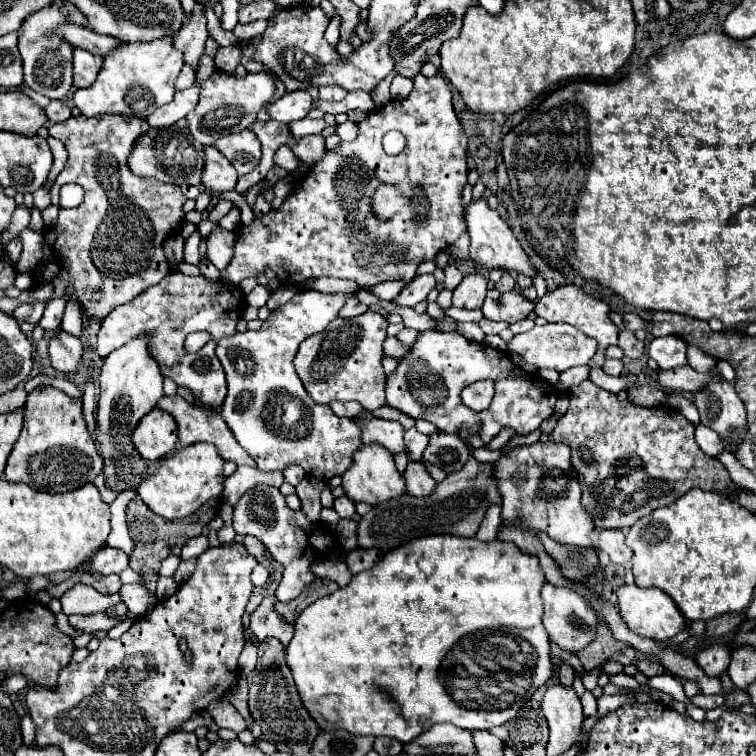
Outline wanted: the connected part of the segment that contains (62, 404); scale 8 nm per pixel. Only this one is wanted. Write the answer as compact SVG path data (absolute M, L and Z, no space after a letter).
M36 387L30 391L24 405L22 431L8 457L4 479L26 483L36 491L66 493L92 483L102 467L102 457L86 429L82 399L74 399L54 387Z

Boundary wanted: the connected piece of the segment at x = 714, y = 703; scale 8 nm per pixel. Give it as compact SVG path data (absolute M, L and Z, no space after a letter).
M694 695L694 697L690 697L690 701L692 701L696 707L704 709L704 711L714 709L714 707L718 707L718 705L725 705L725 701L720 695Z

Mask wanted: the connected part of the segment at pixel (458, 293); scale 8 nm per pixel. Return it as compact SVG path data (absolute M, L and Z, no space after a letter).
M468 273L462 279L462 283L454 289L452 305L462 309L480 309L484 303L486 291L488 291L488 279L480 273Z

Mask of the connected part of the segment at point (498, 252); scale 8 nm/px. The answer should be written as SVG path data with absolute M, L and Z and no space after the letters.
M472 199L466 209L464 209L464 223L468 227L468 235L470 235L470 255L472 259L486 269L506 269L506 271L516 271L516 273L524 273L528 277L534 277L538 271L534 269L532 261L528 259L528 255L524 253L524 249L520 247L518 239L514 237L510 225L498 215L498 211L490 209L486 199Z

